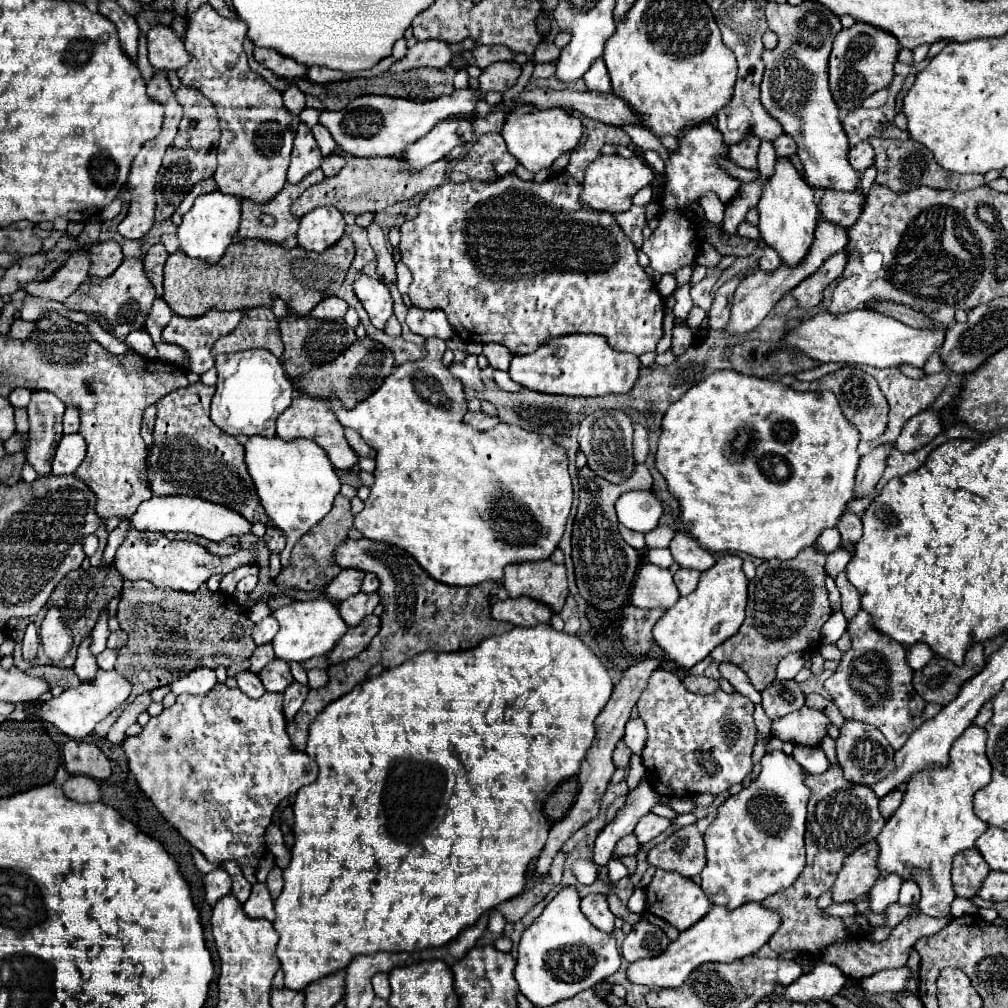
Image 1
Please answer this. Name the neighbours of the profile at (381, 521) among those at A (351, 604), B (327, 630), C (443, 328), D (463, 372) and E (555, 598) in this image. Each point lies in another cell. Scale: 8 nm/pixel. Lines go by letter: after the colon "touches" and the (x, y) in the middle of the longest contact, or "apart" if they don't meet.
A: apart
B: apart
C: touches (436, 337)
D: touches (454, 377)
E: touches (520, 563)

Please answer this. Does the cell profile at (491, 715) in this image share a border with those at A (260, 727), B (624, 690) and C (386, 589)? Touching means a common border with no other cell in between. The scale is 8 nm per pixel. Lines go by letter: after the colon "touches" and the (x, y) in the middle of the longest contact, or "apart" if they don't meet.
A: touches (317, 771)
B: touches (594, 730)
C: touches (448, 651)

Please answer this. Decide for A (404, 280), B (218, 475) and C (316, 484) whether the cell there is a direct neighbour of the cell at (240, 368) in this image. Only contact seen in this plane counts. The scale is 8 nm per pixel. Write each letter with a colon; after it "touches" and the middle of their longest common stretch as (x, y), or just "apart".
A: apart
B: touches (213, 421)
C: touches (262, 436)

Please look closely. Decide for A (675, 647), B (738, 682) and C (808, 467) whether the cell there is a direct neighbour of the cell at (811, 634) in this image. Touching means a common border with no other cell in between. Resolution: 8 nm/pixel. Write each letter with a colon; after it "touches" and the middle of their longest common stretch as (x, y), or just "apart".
A: touches (739, 626)
B: touches (745, 673)
C: touches (788, 559)

